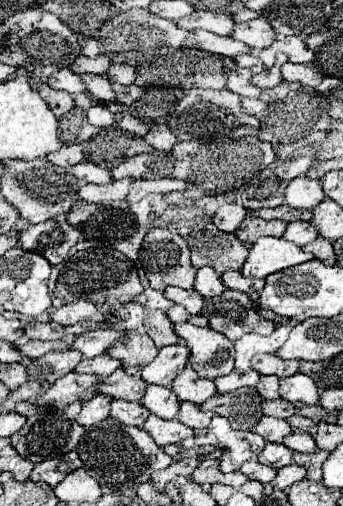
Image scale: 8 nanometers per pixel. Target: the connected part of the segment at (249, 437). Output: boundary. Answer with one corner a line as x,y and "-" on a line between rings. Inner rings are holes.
215,415
209,427
195,431
195,435
185,439
181,445
185,449
197,445
215,445
225,449
221,455
221,471
231,473
239,469
247,459
257,457
265,447
265,439
253,431
235,431
229,425
229,419

